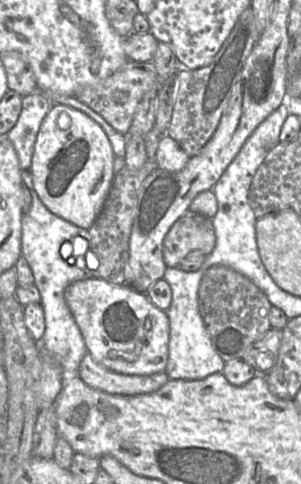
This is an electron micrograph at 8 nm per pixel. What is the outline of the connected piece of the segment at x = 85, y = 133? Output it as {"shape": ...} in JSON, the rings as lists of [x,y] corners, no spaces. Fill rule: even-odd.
{"shape":[[[52,104],[34,145],[30,166],[34,189],[50,212],[89,230],[112,186],[114,159],[110,140],[96,121],[75,108]]]}

